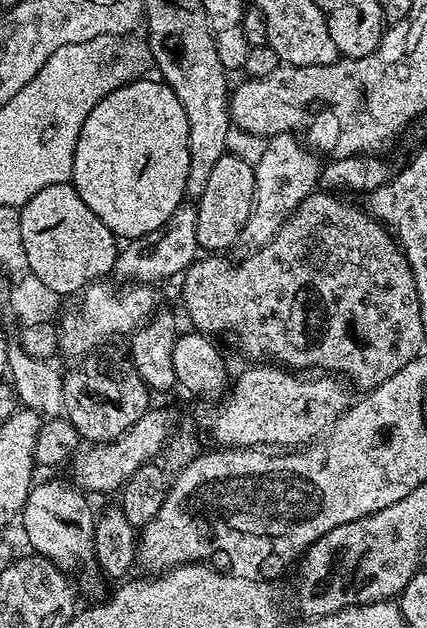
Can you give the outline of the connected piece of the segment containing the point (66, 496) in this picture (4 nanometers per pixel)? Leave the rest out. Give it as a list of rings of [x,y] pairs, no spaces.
[[[44,480],[41,484],[40,481],[33,483],[18,517],[18,524],[24,527],[24,536],[32,547],[29,549],[35,555],[45,556],[69,573],[80,572],[85,586],[92,592],[100,592],[105,581],[96,566],[94,554],[96,516],[94,511],[92,512],[91,502],[87,499],[91,500],[72,482],[66,484],[62,480]]]

